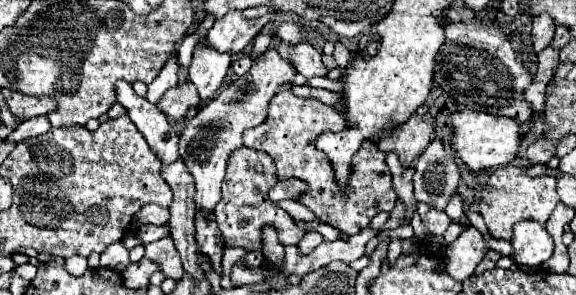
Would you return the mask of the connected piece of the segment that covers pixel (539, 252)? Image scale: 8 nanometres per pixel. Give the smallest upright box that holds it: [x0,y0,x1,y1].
[514,221,554,267]

